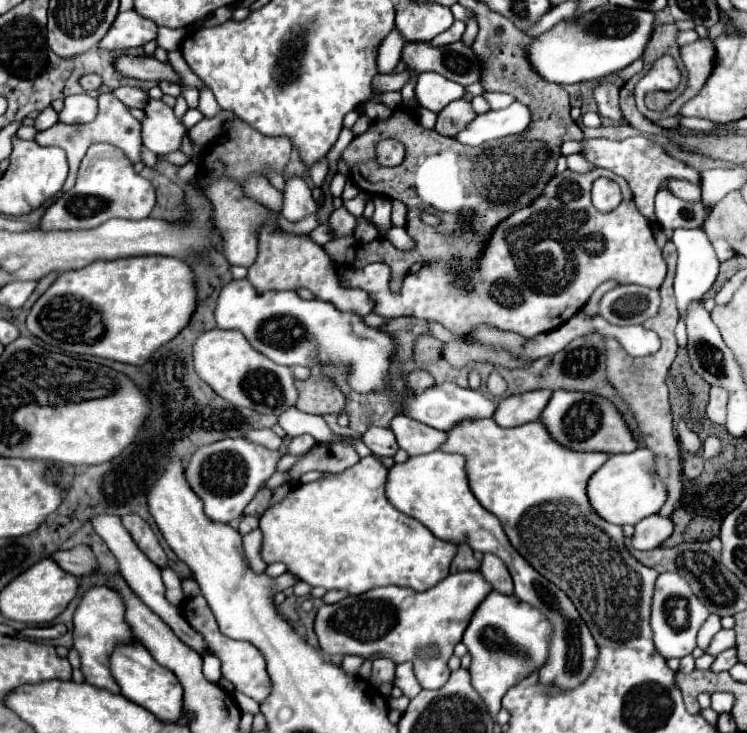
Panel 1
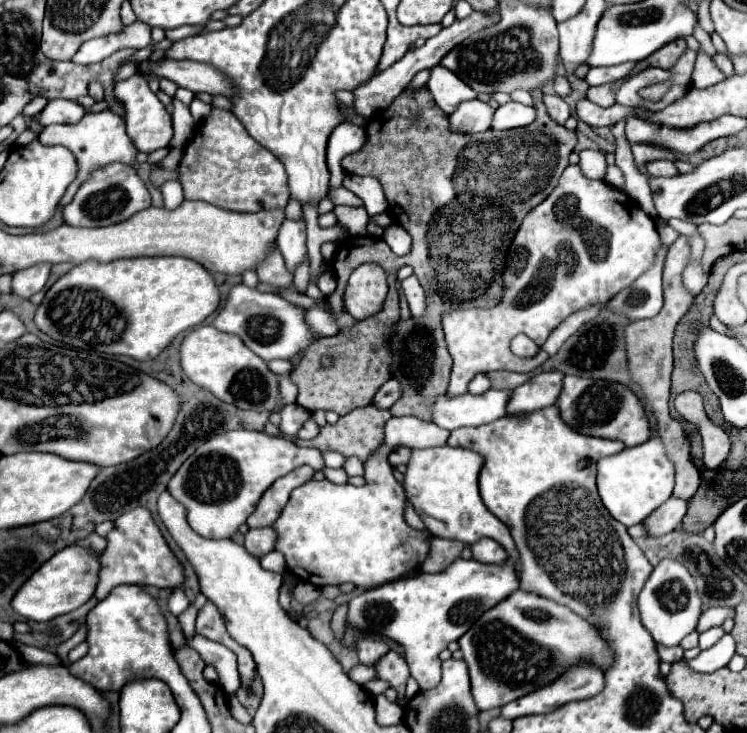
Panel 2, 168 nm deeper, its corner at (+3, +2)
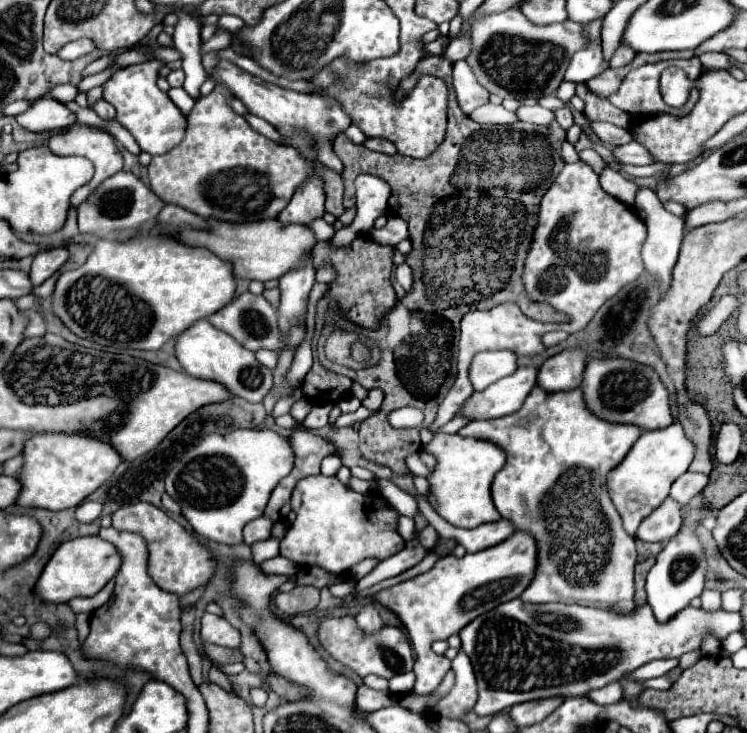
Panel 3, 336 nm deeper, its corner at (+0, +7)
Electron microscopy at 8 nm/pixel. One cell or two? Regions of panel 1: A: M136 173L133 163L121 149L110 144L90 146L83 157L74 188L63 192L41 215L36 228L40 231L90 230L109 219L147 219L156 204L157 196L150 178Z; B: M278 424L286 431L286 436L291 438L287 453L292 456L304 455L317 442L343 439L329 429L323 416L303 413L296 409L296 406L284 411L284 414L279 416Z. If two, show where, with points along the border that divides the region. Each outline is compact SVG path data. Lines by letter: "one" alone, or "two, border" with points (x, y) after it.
A: one
B: two, border (291, 438), (303, 433), (309, 433), (315, 438), (316, 442)

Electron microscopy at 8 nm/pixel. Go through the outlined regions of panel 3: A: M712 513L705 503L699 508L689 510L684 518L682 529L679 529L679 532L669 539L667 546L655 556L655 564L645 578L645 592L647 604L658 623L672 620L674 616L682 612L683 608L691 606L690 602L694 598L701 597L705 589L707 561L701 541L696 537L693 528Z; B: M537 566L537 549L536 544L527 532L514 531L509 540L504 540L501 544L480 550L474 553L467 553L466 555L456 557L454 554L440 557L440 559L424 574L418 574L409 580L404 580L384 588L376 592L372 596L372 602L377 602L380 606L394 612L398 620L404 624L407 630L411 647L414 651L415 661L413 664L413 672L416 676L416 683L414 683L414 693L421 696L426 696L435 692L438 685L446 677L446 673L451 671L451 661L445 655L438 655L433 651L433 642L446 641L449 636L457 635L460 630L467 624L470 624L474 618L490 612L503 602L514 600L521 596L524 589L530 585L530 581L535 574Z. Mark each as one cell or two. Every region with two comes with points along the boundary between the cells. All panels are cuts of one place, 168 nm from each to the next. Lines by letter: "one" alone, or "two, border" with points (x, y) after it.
A: one
B: one

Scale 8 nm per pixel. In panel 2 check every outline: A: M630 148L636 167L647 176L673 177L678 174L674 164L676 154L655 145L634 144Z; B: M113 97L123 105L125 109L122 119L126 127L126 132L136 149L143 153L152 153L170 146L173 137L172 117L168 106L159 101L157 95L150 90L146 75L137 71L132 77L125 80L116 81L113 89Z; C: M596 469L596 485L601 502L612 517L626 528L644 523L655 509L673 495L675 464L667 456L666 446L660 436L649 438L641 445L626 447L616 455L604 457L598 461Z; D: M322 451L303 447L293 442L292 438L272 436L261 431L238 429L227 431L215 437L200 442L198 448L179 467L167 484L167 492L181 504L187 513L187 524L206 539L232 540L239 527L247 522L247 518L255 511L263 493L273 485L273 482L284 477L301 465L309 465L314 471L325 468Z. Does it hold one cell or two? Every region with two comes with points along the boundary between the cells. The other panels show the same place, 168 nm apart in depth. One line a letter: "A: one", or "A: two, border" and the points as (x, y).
A: two, border (673, 162), (666, 157), (654, 158), (642, 169)
B: one
C: one
D: one

